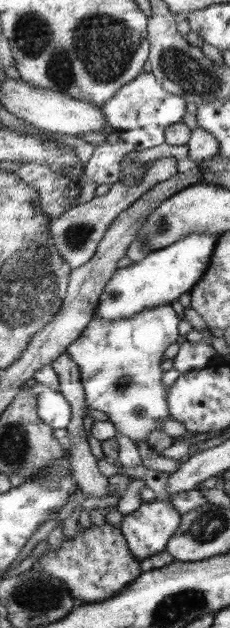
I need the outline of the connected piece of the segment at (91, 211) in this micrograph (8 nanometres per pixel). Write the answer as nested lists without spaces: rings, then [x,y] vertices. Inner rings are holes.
[[[163,157],[153,161],[146,172],[143,182],[133,186],[125,186],[120,180],[114,182],[107,194],[95,196],[82,205],[75,205],[66,210],[63,215],[50,220],[50,238],[54,238],[54,247],[71,268],[84,266],[97,252],[99,241],[107,232],[109,225],[132,204],[158,182],[163,182],[177,174],[177,158]]]

